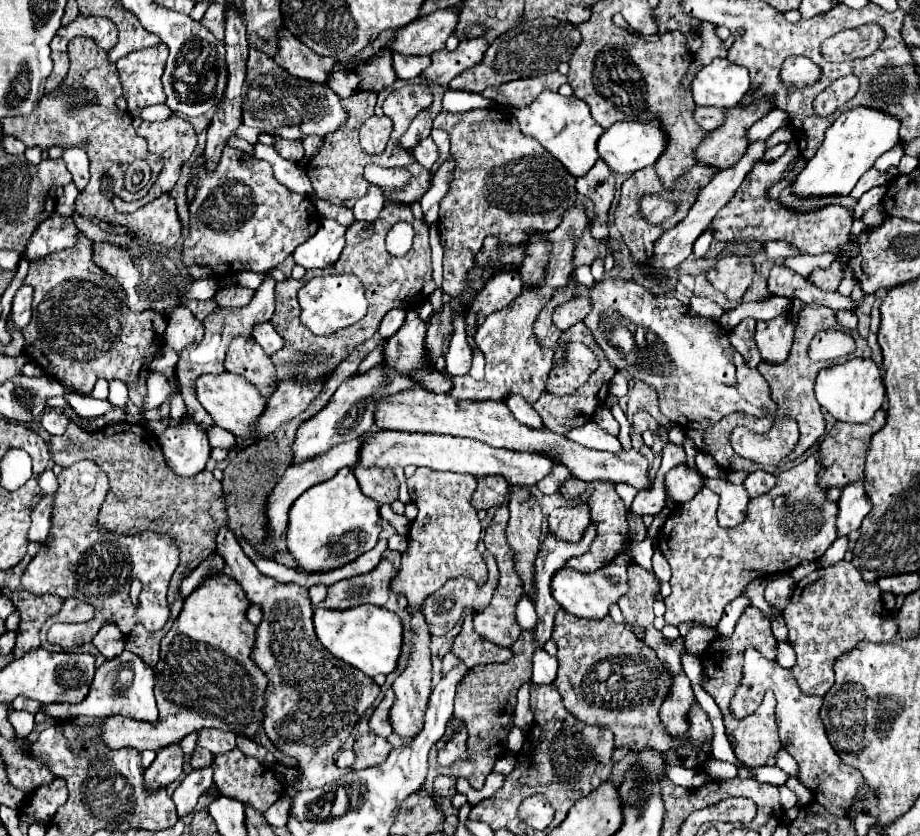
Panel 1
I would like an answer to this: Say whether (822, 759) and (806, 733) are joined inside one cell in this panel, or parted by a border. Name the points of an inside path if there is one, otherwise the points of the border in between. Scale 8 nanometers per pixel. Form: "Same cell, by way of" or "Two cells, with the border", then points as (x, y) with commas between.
Same cell, by way of (818, 746)

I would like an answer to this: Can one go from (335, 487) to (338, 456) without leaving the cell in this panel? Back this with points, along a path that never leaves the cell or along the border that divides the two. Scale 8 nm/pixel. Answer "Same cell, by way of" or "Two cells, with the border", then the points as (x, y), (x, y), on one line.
Two cells, with the border (287, 530), (290, 508), (306, 490), (309, 490), (316, 484), (330, 480), (342, 468), (353, 468)

